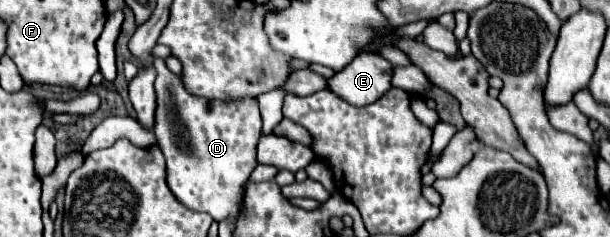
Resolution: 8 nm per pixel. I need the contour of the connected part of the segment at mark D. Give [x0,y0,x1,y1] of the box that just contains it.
[154,59,262,221]

